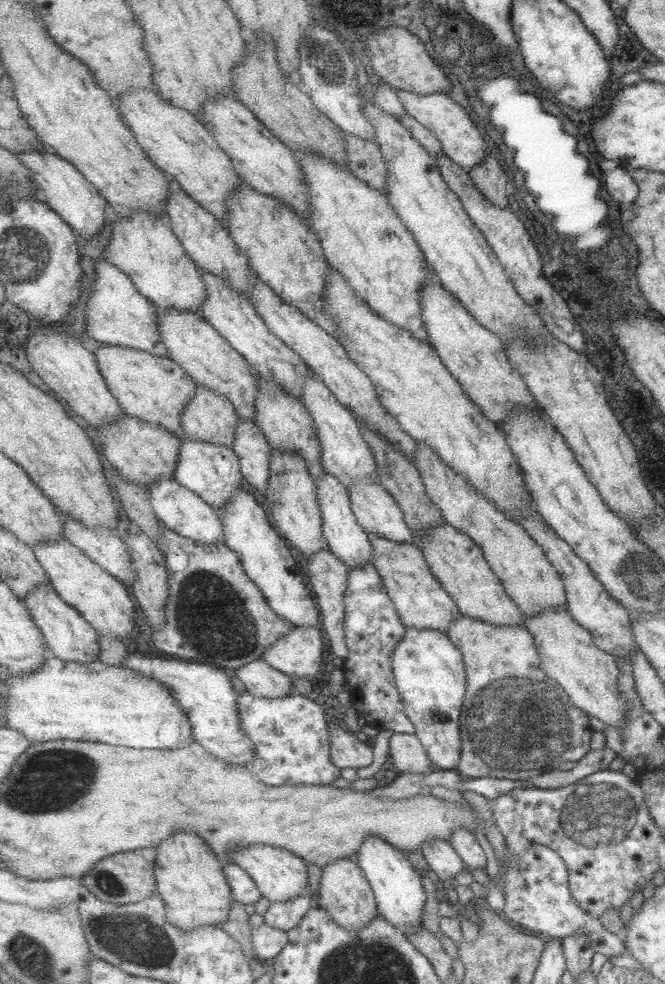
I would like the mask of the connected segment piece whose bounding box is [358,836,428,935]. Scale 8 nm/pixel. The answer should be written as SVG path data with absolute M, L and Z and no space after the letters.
M373 836L366 839L358 857L360 858L359 863L375 888L380 915L408 935L423 928L428 892L424 888L424 880L420 876L421 871L410 862L408 853L384 840L383 836Z

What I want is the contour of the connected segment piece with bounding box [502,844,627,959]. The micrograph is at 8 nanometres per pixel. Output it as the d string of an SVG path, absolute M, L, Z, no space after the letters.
M535 844L532 850L520 856L510 856L510 870L502 876L506 884L508 894L508 916L511 921L519 927L545 937L550 935L553 938L566 940L575 936L577 932L585 932L585 937L594 949L610 959L627 952L622 934L608 932L599 918L593 917L584 909L580 908L579 902L573 895L571 887L571 870L567 860L560 856L556 849Z

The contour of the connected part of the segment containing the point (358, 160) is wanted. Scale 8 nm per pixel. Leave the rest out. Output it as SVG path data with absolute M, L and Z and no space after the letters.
M345 133L350 158L351 171L360 180L368 181L372 188L378 188L388 194L390 173L382 147L377 142Z

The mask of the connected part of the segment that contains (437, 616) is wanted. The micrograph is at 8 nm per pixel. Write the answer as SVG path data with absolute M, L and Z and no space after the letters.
M371 534L375 545L374 564L387 584L390 596L399 608L400 616L408 628L450 632L452 625L463 616L455 597L448 592L428 564L424 549L416 543L398 543L378 534Z

